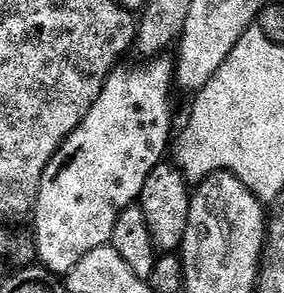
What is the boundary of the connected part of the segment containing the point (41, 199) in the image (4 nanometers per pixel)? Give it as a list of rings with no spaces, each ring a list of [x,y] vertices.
[[[160,55],[139,63],[143,65],[131,65],[128,69],[123,69],[124,67],[112,69],[110,75],[107,76],[107,82],[101,91],[101,95],[97,95],[93,107],[85,115],[83,122],[67,136],[65,143],[61,143],[61,147],[53,155],[49,167],[45,167],[45,175],[41,179],[41,187],[35,200],[33,218],[35,217],[35,249],[39,252],[40,259],[43,260],[40,261],[42,268],[46,269],[48,273],[66,275],[70,273],[73,267],[77,267],[77,263],[82,257],[89,255],[89,251],[108,244],[113,235],[113,227],[117,223],[121,211],[127,209],[130,205],[136,204],[142,198],[145,183],[150,179],[151,174],[155,172],[156,167],[164,160],[163,152],[166,149],[168,152],[169,146],[173,141],[173,133],[171,137],[171,88],[174,90],[177,85],[175,80],[175,61],[169,58],[170,56]]]

